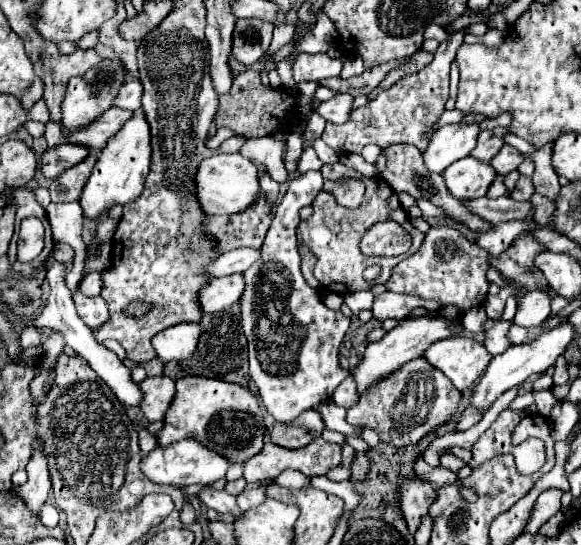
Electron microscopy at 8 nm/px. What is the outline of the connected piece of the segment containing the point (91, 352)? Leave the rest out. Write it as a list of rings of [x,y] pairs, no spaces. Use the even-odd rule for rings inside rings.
[[[53,260],[51,268],[47,270],[47,282],[51,284],[51,296],[49,296],[45,308],[41,310],[41,314],[35,320],[32,320],[33,326],[35,328],[41,328],[43,326],[43,328],[51,328],[51,330],[61,332],[63,338],[65,338],[65,344],[69,348],[73,348],[81,358],[85,358],[89,362],[89,366],[97,372],[97,376],[115,392],[115,396],[119,398],[121,404],[139,408],[141,402],[143,402],[143,392],[141,392],[139,384],[133,382],[131,370],[111,350],[107,350],[103,344],[99,344],[97,338],[93,336],[91,328],[87,328],[87,324],[81,322],[81,318],[79,318],[79,314],[75,310],[75,304],[71,300],[71,292],[65,286],[65,272],[67,272],[67,268],[63,264],[59,264],[57,260]]]

